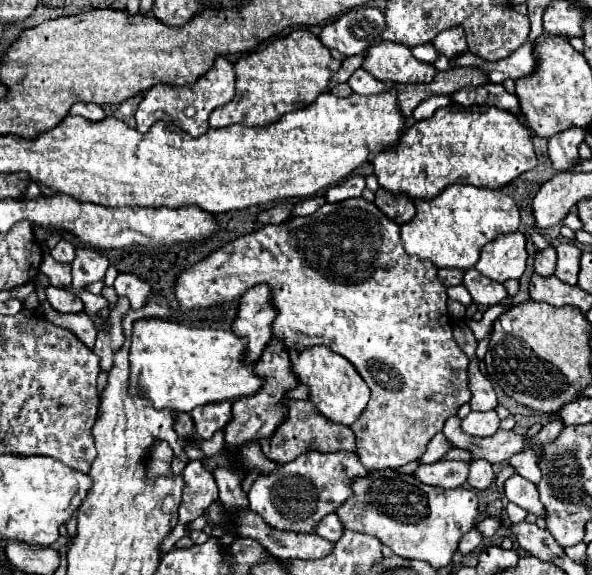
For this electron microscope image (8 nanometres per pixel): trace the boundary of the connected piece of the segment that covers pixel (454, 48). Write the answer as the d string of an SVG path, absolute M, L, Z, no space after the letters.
M461 26L455 28L447 28L447 32L441 32L435 40L433 40L435 48L439 48L439 52L443 52L447 58L457 56L461 52L467 50L467 40L465 40L465 32Z

